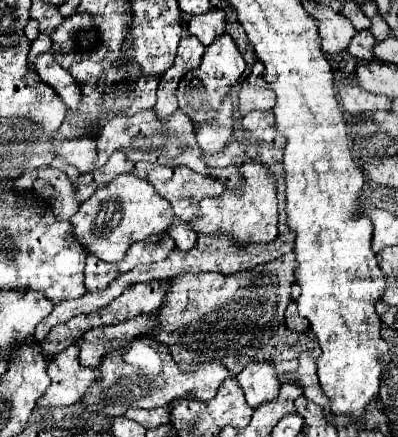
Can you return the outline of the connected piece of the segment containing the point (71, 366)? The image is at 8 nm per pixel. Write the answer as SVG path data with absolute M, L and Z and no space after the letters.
M70 345L48 363L52 379L46 393L36 401L36 407L68 407L84 397L92 381L98 379L96 369L78 363L78 347Z

